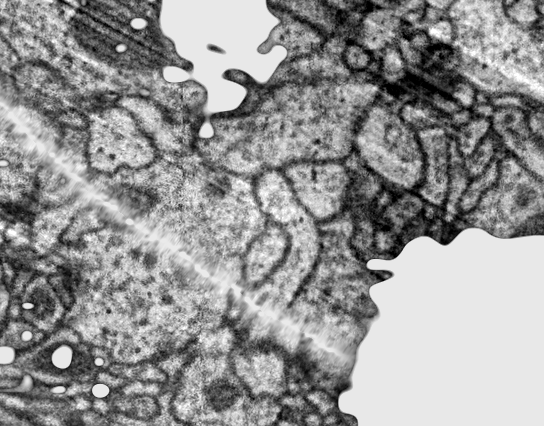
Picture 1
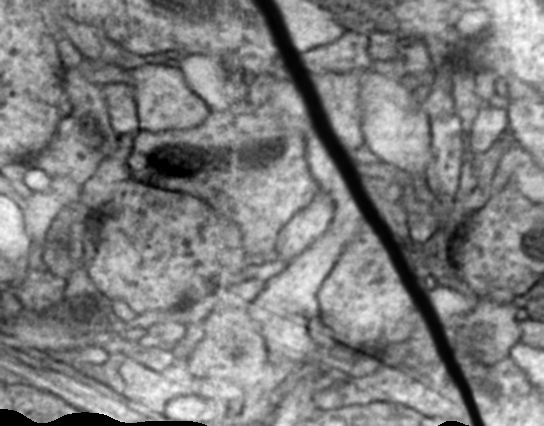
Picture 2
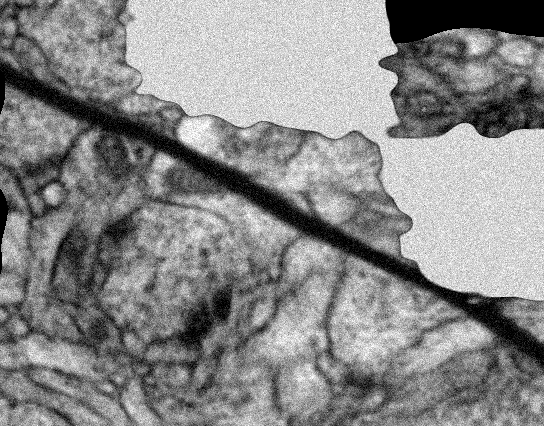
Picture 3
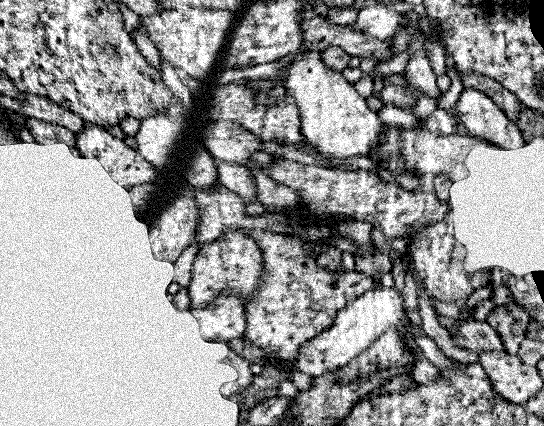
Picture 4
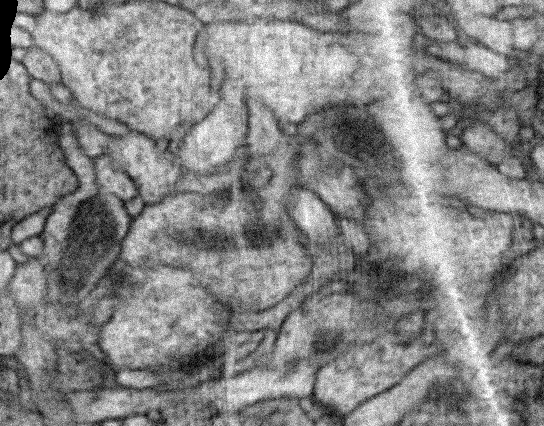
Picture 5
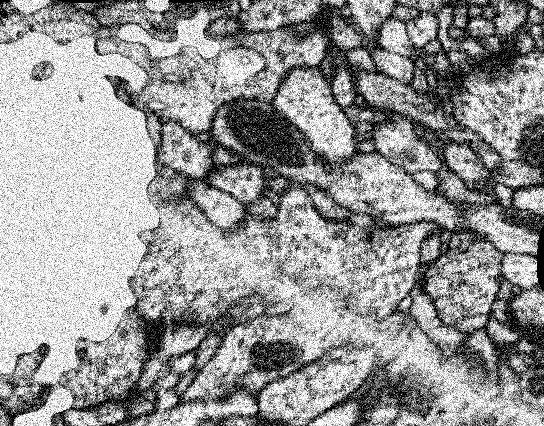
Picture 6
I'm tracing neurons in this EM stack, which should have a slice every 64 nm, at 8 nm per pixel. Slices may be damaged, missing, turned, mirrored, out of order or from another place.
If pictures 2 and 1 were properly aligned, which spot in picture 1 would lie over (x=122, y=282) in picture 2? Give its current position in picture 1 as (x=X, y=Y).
(x=102, y=332)

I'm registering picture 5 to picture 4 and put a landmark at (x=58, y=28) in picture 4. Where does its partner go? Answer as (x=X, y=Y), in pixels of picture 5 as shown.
(x=135, y=52)

